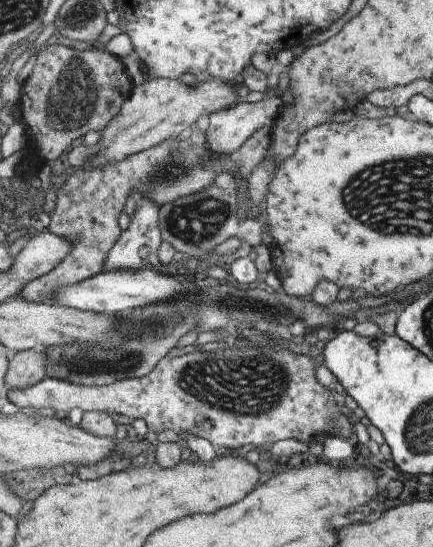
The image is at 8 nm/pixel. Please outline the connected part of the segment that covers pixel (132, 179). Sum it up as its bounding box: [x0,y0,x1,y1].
[21,126,243,304]

